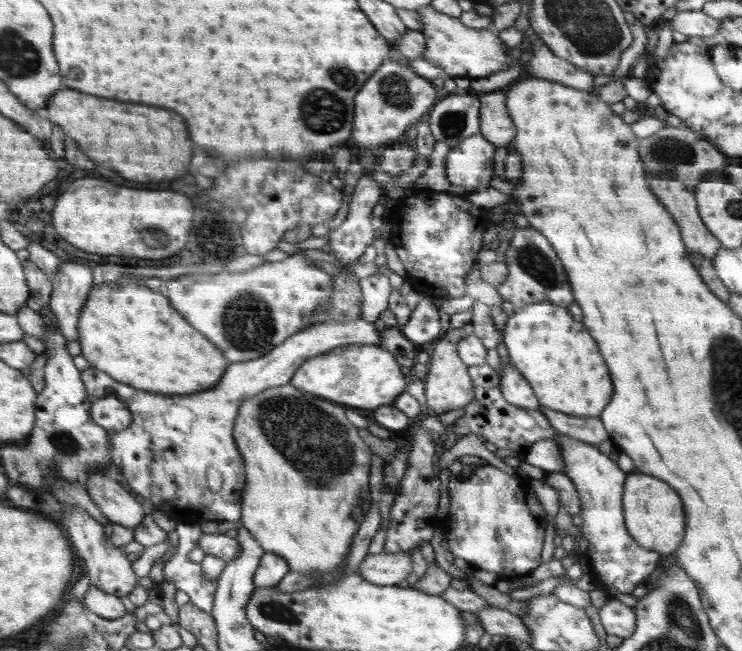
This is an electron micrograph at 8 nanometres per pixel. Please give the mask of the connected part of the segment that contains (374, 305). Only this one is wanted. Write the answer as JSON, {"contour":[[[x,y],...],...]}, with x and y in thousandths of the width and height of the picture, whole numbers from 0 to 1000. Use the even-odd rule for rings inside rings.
{"contour":[[[508,419],[484,429],[485,442],[491,452],[491,473],[487,492],[507,495],[512,482],[523,475],[523,458],[527,436],[522,424]]]}

